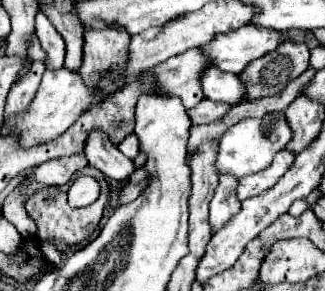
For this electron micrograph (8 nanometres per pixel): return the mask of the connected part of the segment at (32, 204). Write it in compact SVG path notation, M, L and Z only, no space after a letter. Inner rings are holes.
M82 168L76 176L92 176L98 180L98 184L102 186L100 190L100 198L86 206L86 208L70 208L68 206L68 200L66 200L66 192L70 188L72 182L64 184L64 186L54 186L54 188L42 188L38 194L34 194L28 202L26 202L26 210L30 214L30 218L36 222L36 228L38 228L38 238L40 240L58 240L62 244L68 244L68 246L74 246L74 244L80 244L84 240L88 240L92 236L92 232L98 228L98 222L102 218L102 212L104 212L104 206L108 202L108 182L106 178L102 176L102 172L98 172L96 168Z

